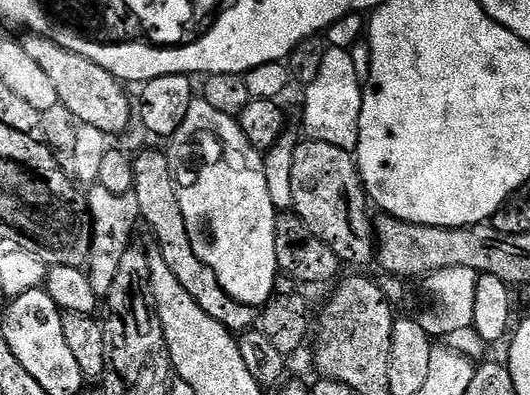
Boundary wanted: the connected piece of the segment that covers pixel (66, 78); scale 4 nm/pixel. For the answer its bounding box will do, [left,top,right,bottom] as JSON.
[23,34,134,137]

